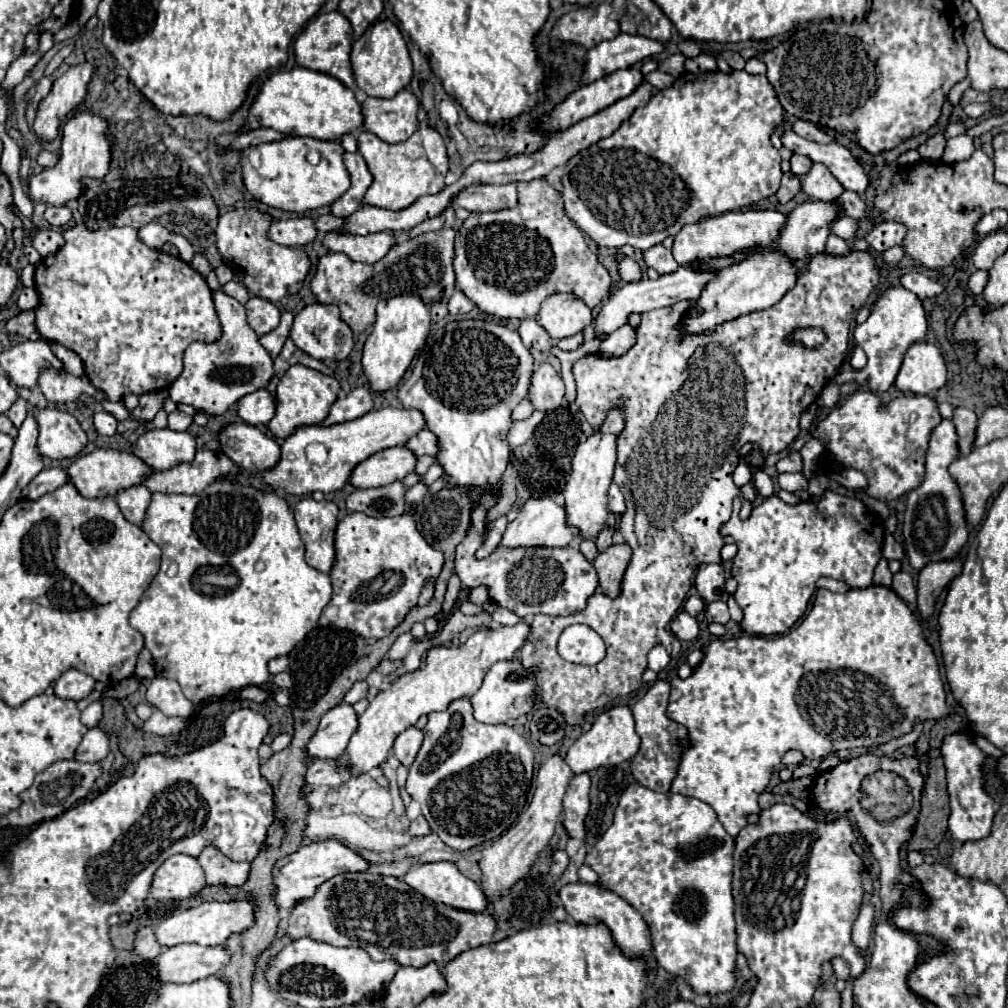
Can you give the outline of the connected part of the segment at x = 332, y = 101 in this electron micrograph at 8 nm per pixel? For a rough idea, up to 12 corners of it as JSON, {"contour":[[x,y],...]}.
{"contour":[[296,66],[264,80],[244,130],[336,140],[360,128],[352,90]]}

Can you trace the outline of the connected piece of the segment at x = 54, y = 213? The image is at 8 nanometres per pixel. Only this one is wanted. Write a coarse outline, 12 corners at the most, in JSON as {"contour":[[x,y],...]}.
{"contour":[[48,206],[44,218],[52,228],[72,220],[68,206]]}

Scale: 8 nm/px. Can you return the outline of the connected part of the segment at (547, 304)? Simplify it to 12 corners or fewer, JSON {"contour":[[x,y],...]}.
{"contour":[[552,294],[536,320],[552,340],[582,332],[592,312],[572,294]]}

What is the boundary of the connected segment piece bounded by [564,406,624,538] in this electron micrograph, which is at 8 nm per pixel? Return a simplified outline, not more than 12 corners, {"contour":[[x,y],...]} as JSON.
{"contour":[[624,408],[578,444],[566,484],[568,524],[598,536]]}

